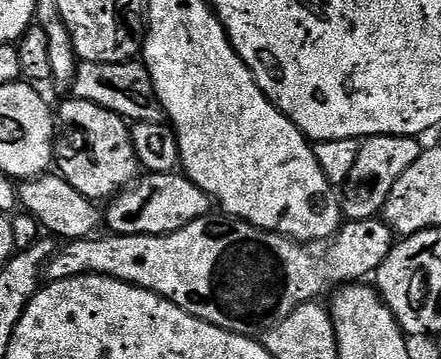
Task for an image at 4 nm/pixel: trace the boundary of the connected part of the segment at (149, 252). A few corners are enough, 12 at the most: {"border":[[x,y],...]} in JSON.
{"border":[[238,219],[67,241],[48,282],[101,275],[258,338],[385,263],[348,220],[324,253]]}

